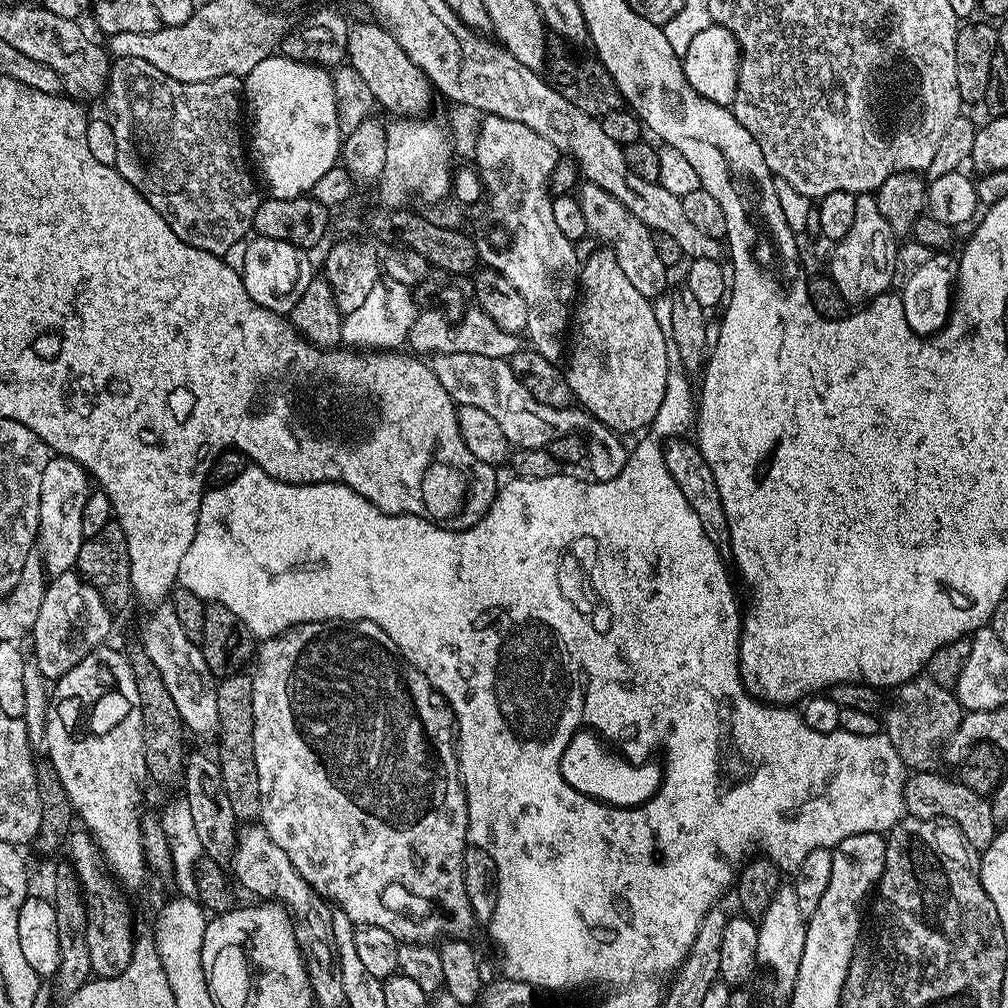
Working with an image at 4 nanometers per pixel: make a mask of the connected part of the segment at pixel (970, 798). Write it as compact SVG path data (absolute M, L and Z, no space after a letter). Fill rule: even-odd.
M939 771L912 772L904 782L904 806L907 815L921 818L947 818L951 823L957 824L960 832L968 842L969 849L983 850L990 846L998 831L997 821L993 817L993 805L987 799L966 785L959 779L947 780L939 776Z

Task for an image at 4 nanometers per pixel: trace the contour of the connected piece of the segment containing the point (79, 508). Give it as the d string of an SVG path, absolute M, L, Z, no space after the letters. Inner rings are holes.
M52 456L42 472L41 489L39 491L39 530L36 532L34 545L37 557L40 556L41 565L47 575L60 575L71 571L77 562L78 552L86 539L84 533L84 510L88 502L88 484L90 478L80 464L67 456Z

